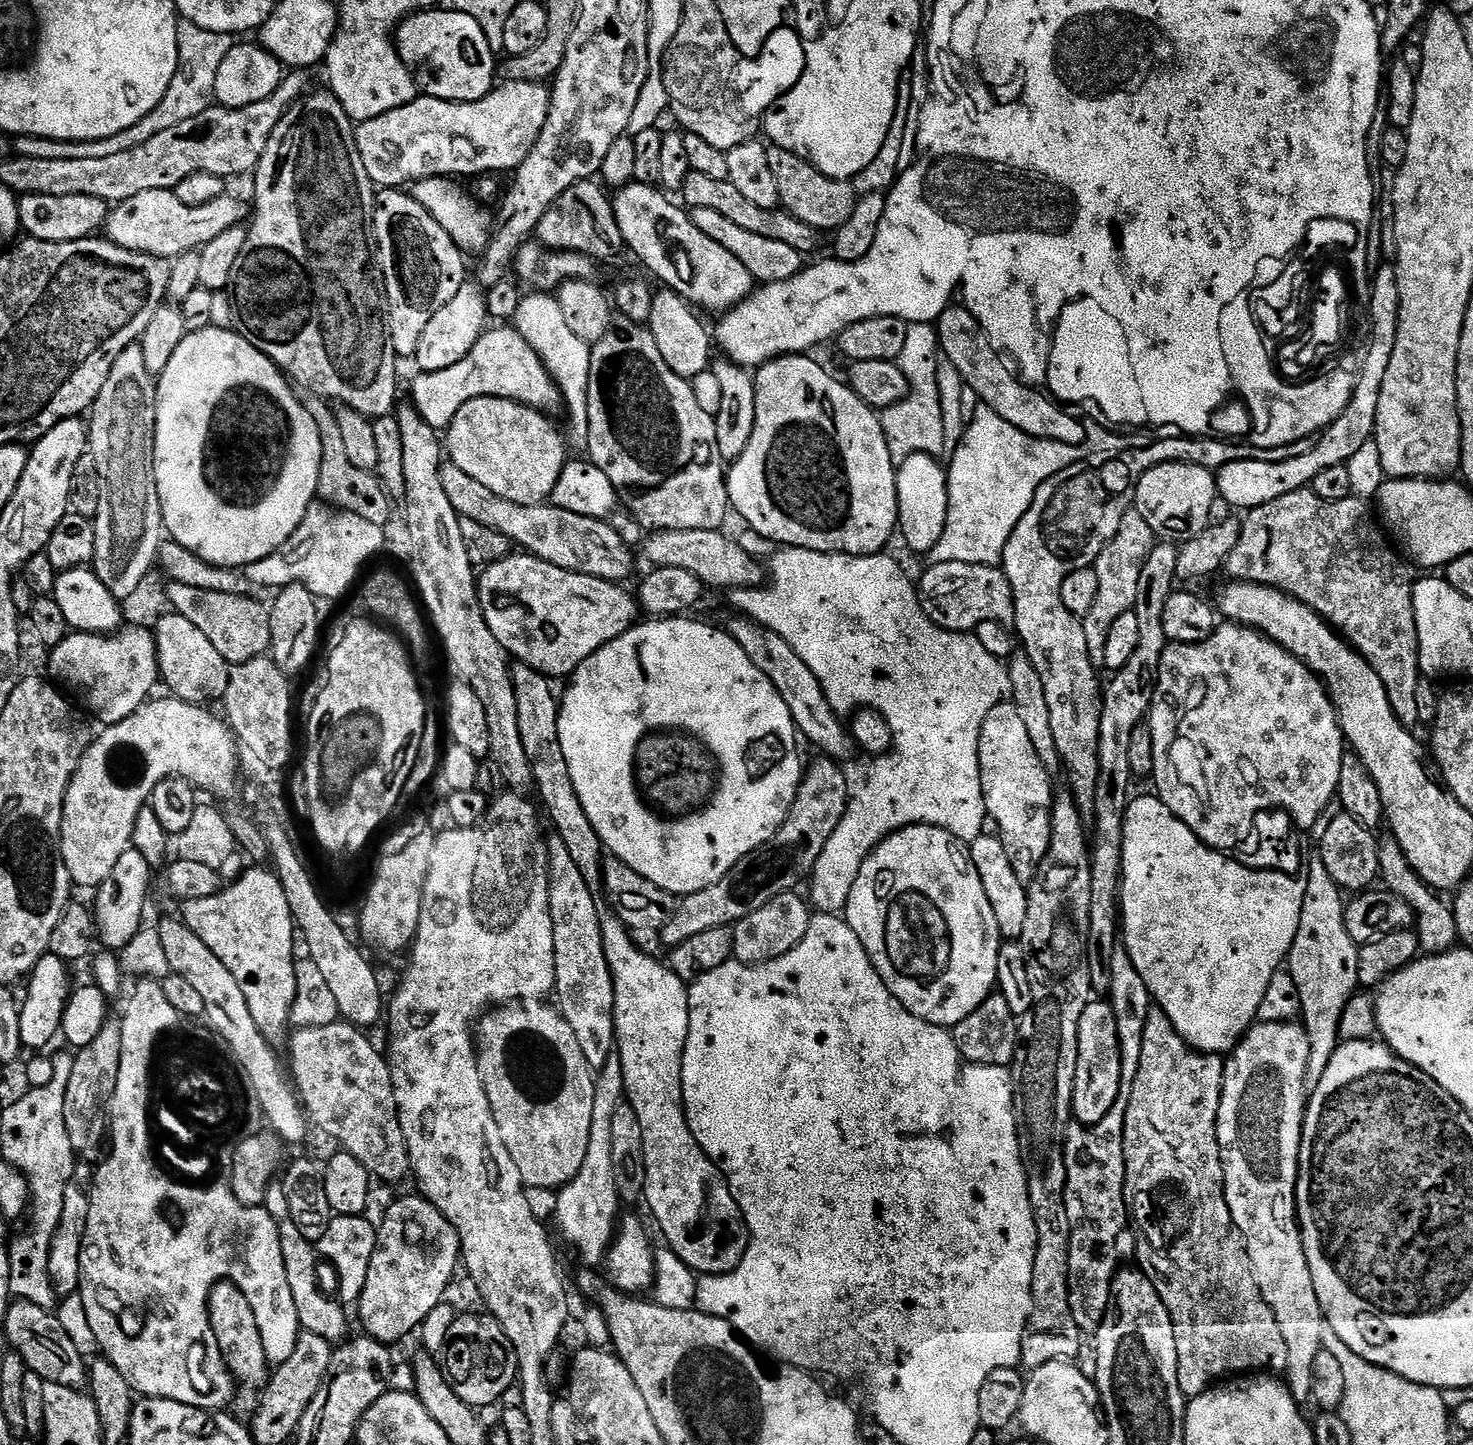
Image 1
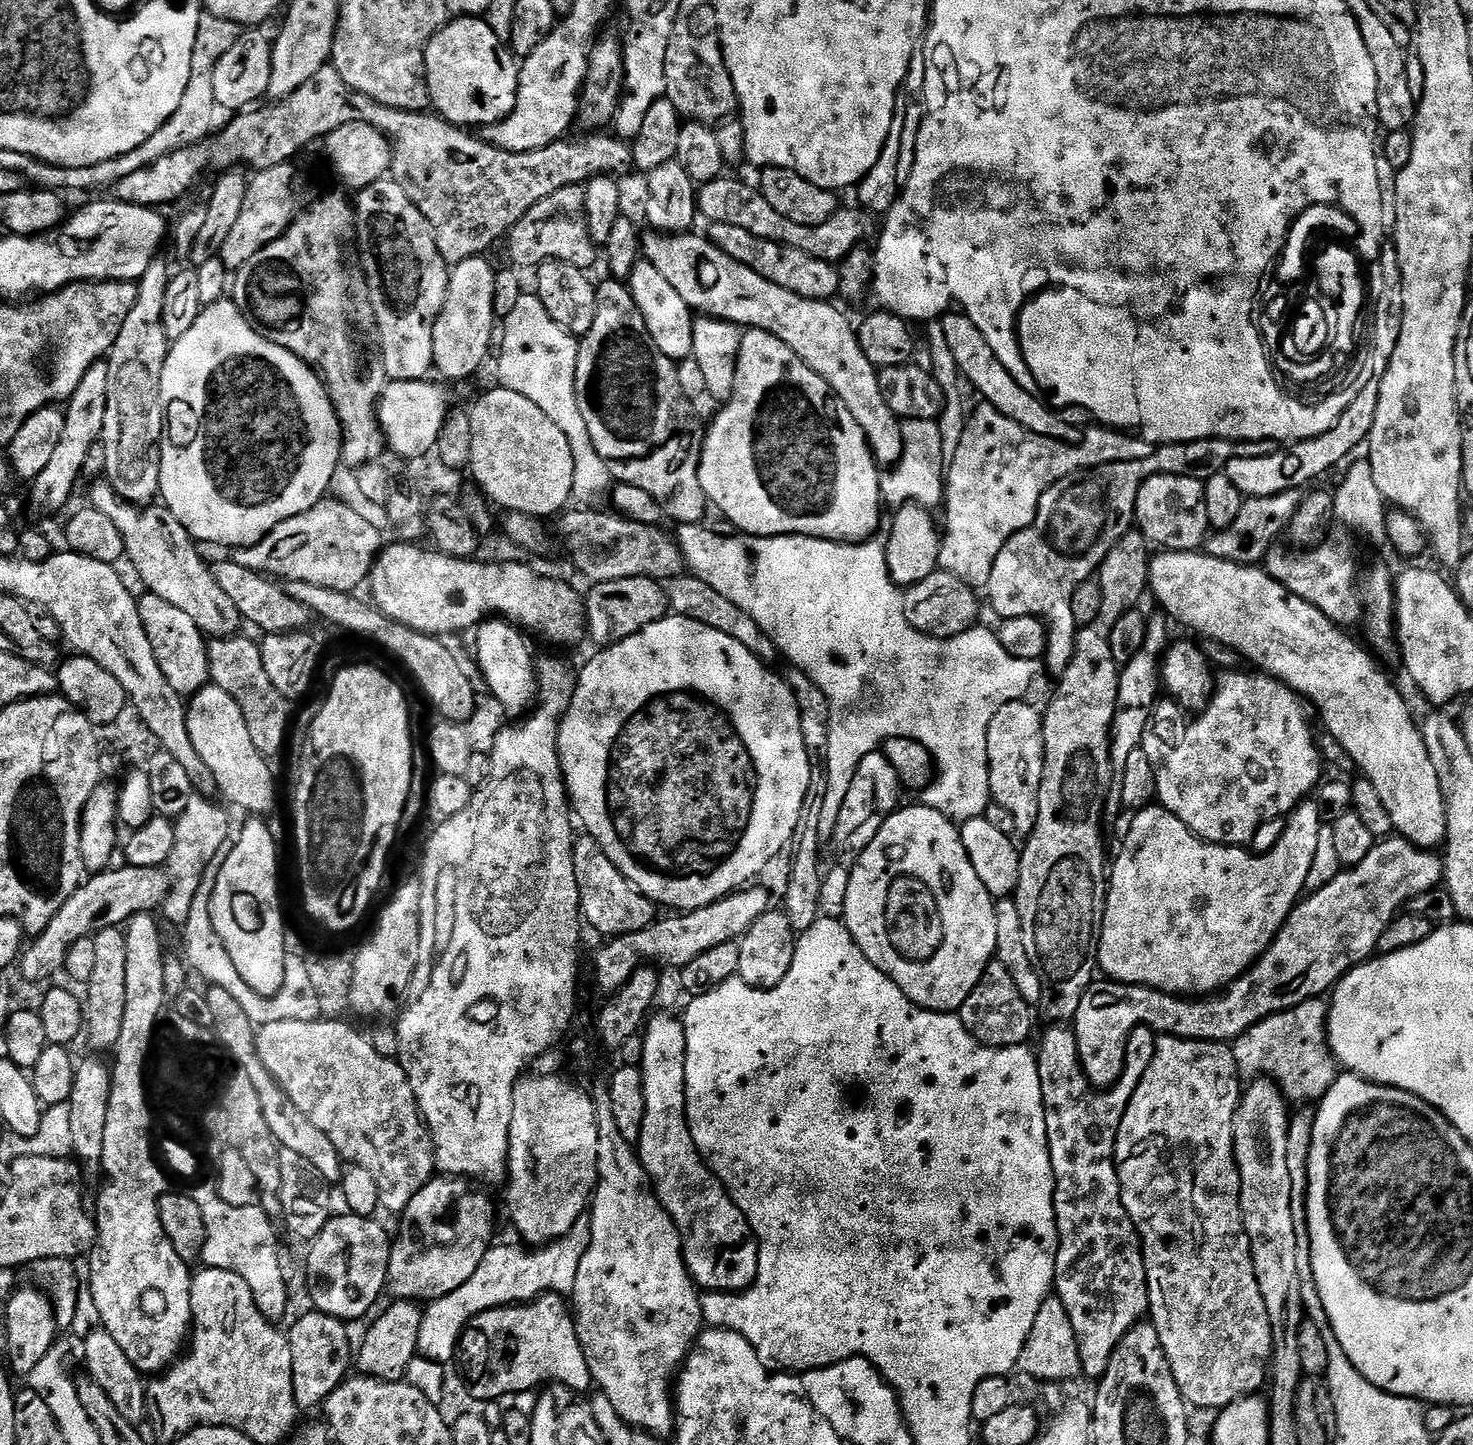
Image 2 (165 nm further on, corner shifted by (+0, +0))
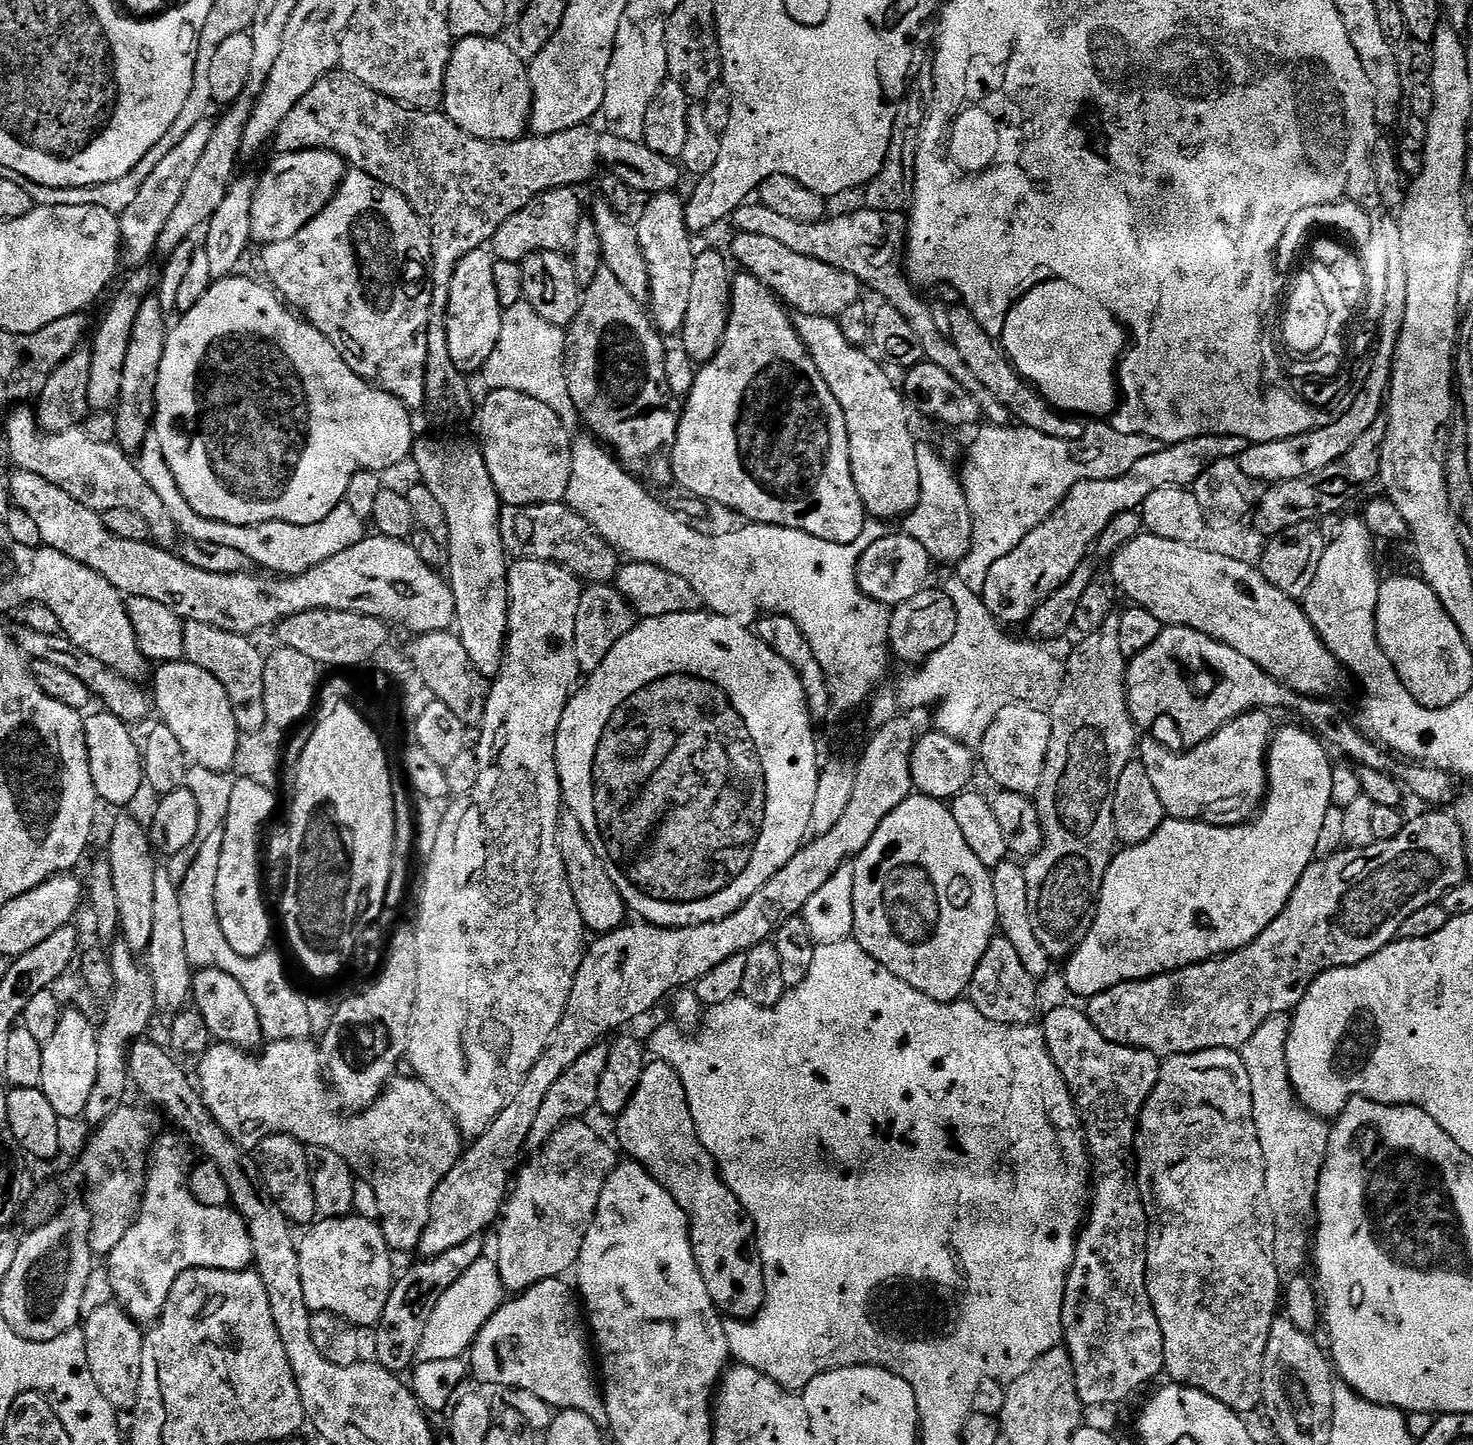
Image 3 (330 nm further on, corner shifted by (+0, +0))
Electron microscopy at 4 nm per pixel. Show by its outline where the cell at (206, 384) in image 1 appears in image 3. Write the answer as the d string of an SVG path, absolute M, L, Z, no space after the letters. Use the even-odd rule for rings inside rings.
M233 274L224 280L215 281L202 298L202 302L183 313L173 328L171 325L164 342L156 387L154 438L160 443L162 454L174 474L174 482L178 482L178 490L182 490L186 502L190 502L190 506L194 506L194 510L204 518L234 526L261 524L271 520L310 526L314 522L322 522L326 514L330 514L344 503L344 495L354 474L360 471L384 474L387 473L387 468L392 468L411 457L414 443L412 420L408 417L411 415L409 409L388 392L383 392L381 388L354 374L354 370L350 370L348 363L340 357L340 352L328 338L314 325L301 319L295 311L289 310L285 301L267 283L259 284L256 280L247 280L240 275Z

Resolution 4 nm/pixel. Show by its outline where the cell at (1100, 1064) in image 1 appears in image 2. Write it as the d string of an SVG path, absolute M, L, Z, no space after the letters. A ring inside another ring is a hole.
M1403 838L1381 839L1372 847L1370 854L1362 858L1362 862L1339 872L1334 882L1322 886L1322 890L1305 895L1288 915L1287 922L1280 927L1272 945L1248 971L1219 994L1209 994L1203 998L1185 998L1173 996L1171 992L1159 992L1157 988L1143 988L1141 984L1092 983L1084 991L1074 1021L1080 1065L1084 1068L1086 1078L1097 1090L1110 1089L1120 1081L1120 1075L1124 1073L1128 1039L1135 1028L1157 1026L1156 1024L1180 1024L1178 1035L1183 1040L1235 1042L1243 1032L1250 1030L1250 1026L1274 1014L1290 1010L1304 1000L1323 997L1323 992L1335 989L1347 972L1377 955L1378 938L1382 938L1386 926L1390 926L1390 922L1407 909L1411 900L1418 898L1418 894L1426 894L1432 888L1441 887L1445 879L1445 861L1436 855L1435 851L1415 848L1409 840Z

